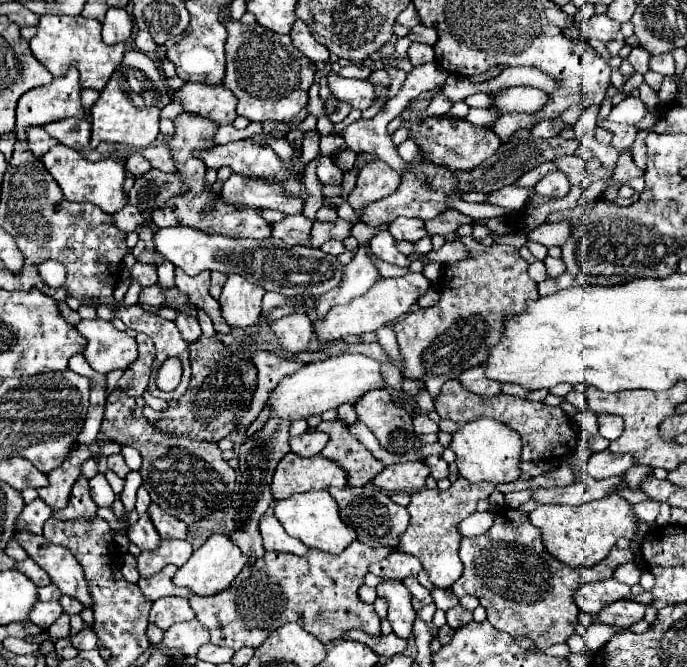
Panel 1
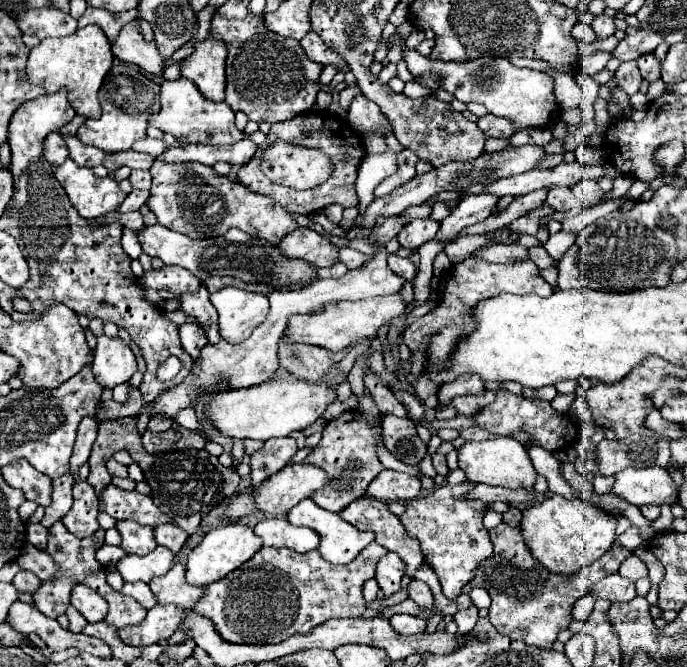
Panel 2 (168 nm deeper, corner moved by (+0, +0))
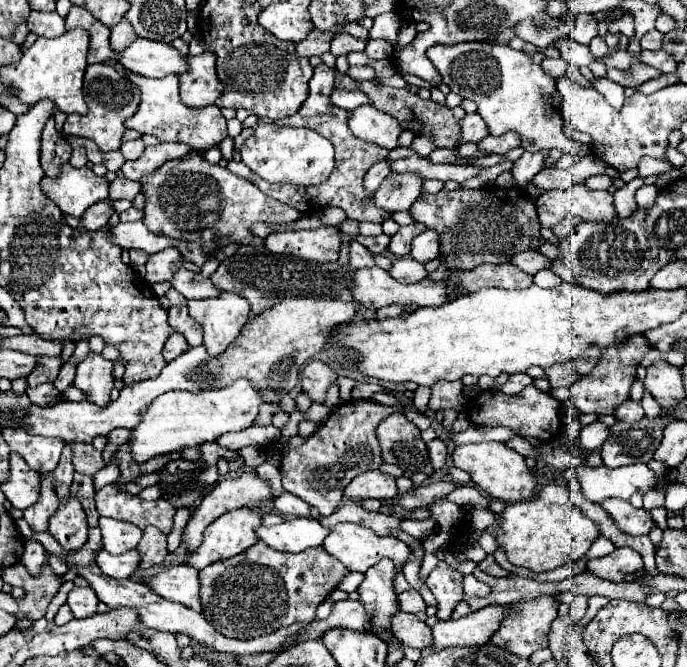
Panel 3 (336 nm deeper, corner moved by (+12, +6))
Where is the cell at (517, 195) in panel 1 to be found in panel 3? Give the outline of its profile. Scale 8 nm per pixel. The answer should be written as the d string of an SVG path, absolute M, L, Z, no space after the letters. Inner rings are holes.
M424 230L420 236L412 240L410 256L418 262L428 262L440 256L440 234L436 230Z

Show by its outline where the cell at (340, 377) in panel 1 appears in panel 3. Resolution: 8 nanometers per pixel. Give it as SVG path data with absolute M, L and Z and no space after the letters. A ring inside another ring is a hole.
M240 378L230 386L204 392L166 392L158 396L144 412L142 422L132 430L132 456L136 462L146 462L158 454L182 450L202 442L212 442L226 432L240 432L256 424L258 408L264 404L262 390L254 382Z

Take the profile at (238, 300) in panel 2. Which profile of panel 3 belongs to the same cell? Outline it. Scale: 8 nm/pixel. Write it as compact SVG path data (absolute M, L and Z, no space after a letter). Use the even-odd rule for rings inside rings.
M220 292L214 298L188 300L188 312L204 328L204 346L212 356L222 354L240 334L250 316L248 302L236 292Z

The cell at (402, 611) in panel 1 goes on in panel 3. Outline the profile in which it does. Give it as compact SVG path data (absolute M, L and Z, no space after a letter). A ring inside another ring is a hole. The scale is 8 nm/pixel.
M396 612L390 620L390 628L392 632L404 640L404 646L410 646L410 648L418 648L418 650L424 650L430 646L432 642L432 632L430 628L426 626L426 622L418 620L416 616L408 614L408 612Z

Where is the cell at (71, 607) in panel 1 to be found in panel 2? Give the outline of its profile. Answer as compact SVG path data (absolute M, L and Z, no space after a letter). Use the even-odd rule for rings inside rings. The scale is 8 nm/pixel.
M68 606L68 610L66 610L66 616L68 616L68 620L70 620L70 624L68 624L68 630L70 632L74 632L74 634L78 634L78 632L82 632L84 630L84 626L88 624L86 622L86 618L74 608L74 606Z

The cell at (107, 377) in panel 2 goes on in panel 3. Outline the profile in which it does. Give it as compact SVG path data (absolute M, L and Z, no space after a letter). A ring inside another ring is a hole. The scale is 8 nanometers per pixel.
M90 352L76 370L74 386L86 394L88 402L106 406L110 402L110 390L114 388L114 360L106 360L102 354Z

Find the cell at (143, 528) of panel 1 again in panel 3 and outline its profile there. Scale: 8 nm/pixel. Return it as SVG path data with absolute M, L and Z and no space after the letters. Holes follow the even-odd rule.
M102 516L98 526L102 530L104 550L108 550L110 554L124 554L124 552L136 548L142 538L142 530L130 522Z

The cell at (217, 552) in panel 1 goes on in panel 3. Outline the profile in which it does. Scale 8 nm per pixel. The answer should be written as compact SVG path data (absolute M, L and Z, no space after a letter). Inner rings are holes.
M238 508L238 510L232 510L228 514L222 514L220 518L216 518L204 532L204 540L202 544L186 556L186 564L196 568L196 570L202 570L206 568L208 564L212 562L218 562L218 560L226 560L226 558L232 558L244 550L248 550L252 544L256 544L258 536L256 536L256 528L260 526L260 514L256 510L250 510L250 508Z

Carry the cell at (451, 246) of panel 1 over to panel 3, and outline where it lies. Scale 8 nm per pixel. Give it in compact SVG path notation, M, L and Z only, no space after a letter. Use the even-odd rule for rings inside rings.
M532 248L516 252L514 256L510 256L510 262L516 264L518 268L522 268L528 274L536 274L538 270L550 268L550 260L546 256L542 256L538 250L532 250Z

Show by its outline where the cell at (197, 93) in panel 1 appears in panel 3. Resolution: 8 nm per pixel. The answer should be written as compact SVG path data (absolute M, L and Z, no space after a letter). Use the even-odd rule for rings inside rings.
M128 74L128 78L140 88L140 108L138 112L126 120L126 128L134 128L140 134L152 134L162 142L184 142L192 144L194 150L204 152L216 144L220 144L226 134L226 118L220 114L220 108L188 108L178 94L178 76L168 74L164 78L146 78Z

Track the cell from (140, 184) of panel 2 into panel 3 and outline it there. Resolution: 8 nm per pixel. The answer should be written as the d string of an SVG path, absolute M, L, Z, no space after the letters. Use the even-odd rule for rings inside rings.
M118 174L118 178L114 182L110 182L110 200L134 200L134 196L140 192L140 182L132 182L128 178L124 178L122 174Z

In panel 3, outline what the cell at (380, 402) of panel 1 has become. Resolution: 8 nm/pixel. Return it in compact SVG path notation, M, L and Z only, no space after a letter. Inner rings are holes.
M394 412L392 416L386 416L378 424L376 436L384 462L398 464L410 472L432 474L432 464L428 460L426 444L420 438L420 430L410 420L406 420L404 414Z

